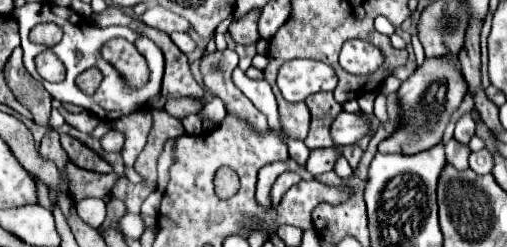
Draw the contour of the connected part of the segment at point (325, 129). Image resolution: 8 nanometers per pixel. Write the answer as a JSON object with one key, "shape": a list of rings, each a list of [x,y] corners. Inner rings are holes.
{"shape":[[[331,91],[315,93],[305,99],[309,111],[311,111],[311,129],[305,139],[305,145],[309,149],[319,149],[319,147],[333,147],[331,135],[329,135],[329,125],[331,121],[341,113],[341,105],[333,99]]]}

